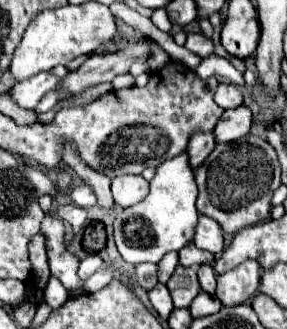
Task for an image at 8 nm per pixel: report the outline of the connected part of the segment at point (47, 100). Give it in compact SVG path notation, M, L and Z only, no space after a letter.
M52 90L50 94L44 94L44 96L42 96L42 100L38 102L38 106L36 106L34 110L36 110L38 114L48 112L52 106L56 106L56 104L58 104L58 98L60 98L60 96L62 96L62 94L60 94L60 92L54 92L54 90Z

